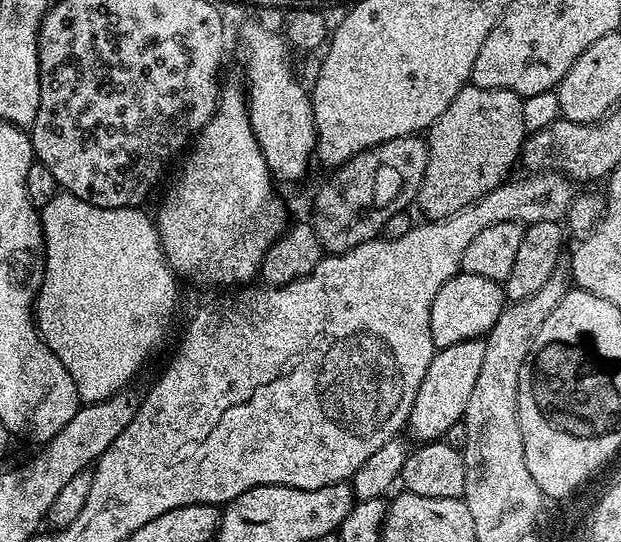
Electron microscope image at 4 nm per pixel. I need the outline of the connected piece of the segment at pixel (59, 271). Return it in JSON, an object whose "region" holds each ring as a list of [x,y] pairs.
{"region":[[[64,191],[41,209],[43,281],[33,305],[33,319],[49,350],[69,370],[83,404],[96,404],[124,391],[147,355],[162,342],[175,316],[177,276],[163,257],[158,227],[141,209],[93,206]]]}

